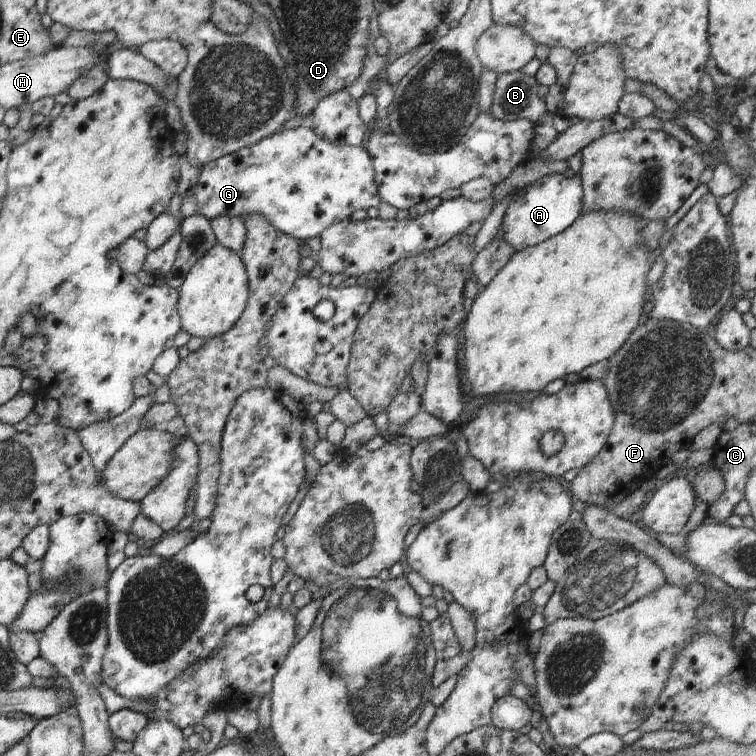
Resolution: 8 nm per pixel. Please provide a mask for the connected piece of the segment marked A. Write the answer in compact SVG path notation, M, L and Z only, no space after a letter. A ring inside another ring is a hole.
M552 173L544 179L530 183L512 198L503 216L502 238L515 251L536 246L546 239L564 232L580 216L583 201L583 186L581 178L574 175L571 178L562 173Z

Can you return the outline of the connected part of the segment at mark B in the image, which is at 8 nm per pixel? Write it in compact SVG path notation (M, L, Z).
M523 71L500 73L495 82L495 91L489 112L494 118L501 121L516 121L526 119L536 126L543 124L540 120L549 114L544 99L538 97L536 88L539 84L534 77L524 74Z

